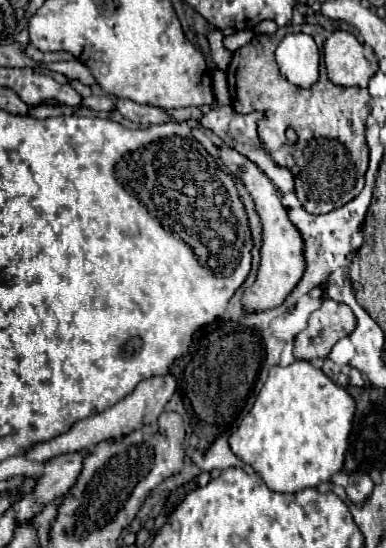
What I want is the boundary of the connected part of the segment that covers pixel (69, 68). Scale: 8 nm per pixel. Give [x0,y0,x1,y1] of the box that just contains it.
[52,61,94,85]

